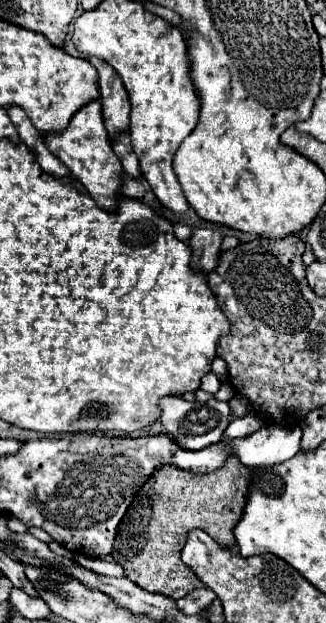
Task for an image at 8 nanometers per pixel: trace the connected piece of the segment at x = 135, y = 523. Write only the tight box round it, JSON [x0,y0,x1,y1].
[111,455,251,599]

